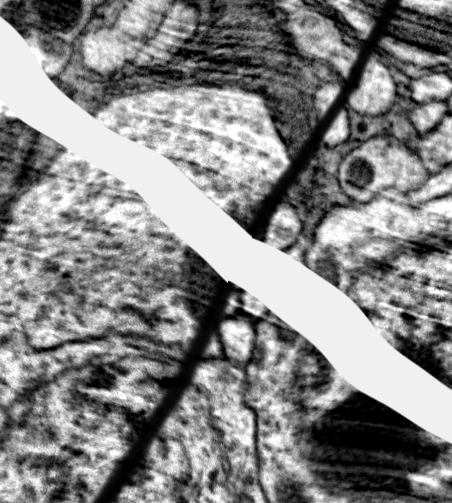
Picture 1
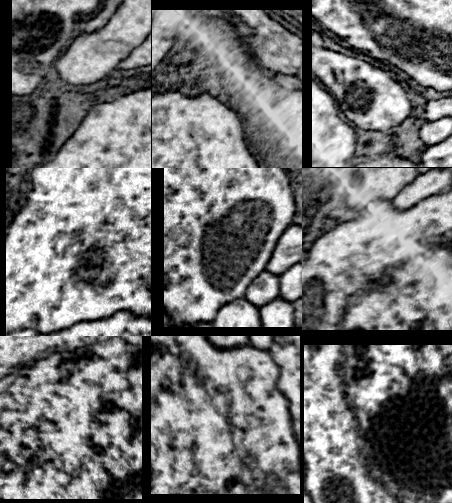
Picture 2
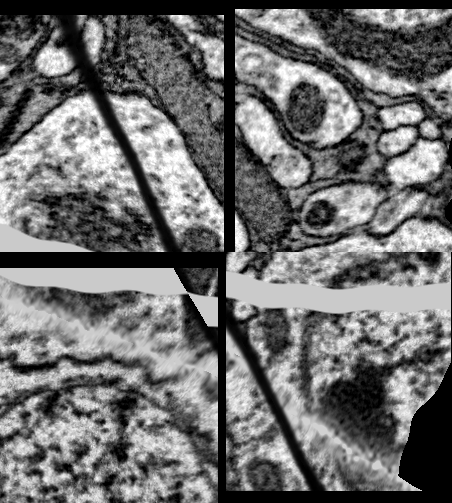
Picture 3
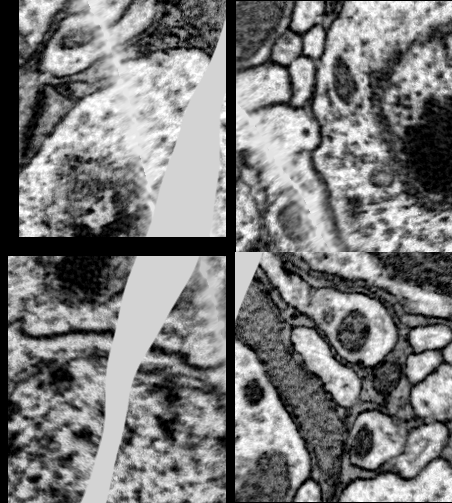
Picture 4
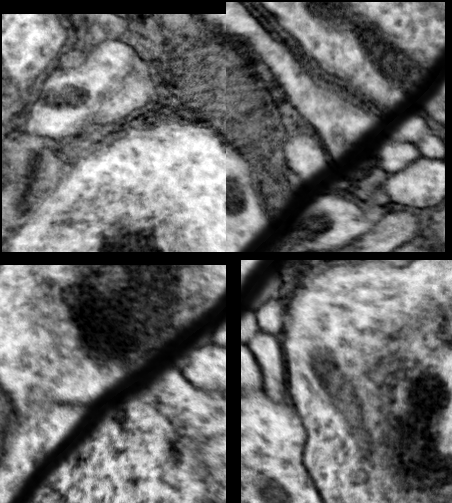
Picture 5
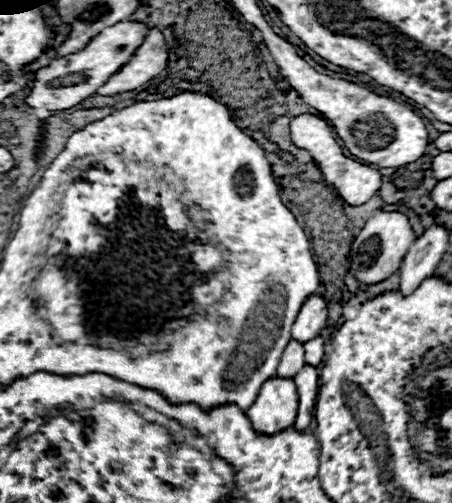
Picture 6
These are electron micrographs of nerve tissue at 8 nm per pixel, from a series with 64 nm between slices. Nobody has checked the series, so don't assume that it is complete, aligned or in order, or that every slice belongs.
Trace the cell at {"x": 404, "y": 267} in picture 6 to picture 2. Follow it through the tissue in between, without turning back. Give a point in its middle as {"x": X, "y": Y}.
{"x": 426, "y": 186}

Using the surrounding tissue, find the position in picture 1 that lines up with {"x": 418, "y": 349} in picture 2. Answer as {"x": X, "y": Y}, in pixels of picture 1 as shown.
{"x": 410, "y": 317}

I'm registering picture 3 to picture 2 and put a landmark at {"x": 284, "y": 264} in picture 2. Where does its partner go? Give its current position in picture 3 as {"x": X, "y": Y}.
{"x": 237, "y": 264}

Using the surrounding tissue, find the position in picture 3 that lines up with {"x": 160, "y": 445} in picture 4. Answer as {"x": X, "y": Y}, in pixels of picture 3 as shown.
{"x": 111, "y": 457}

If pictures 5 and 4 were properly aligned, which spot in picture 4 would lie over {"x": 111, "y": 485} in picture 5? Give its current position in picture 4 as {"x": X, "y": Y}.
{"x": 150, "y": 481}

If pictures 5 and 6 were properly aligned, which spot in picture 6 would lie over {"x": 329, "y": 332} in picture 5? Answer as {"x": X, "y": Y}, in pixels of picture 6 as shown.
{"x": 356, "y": 358}

